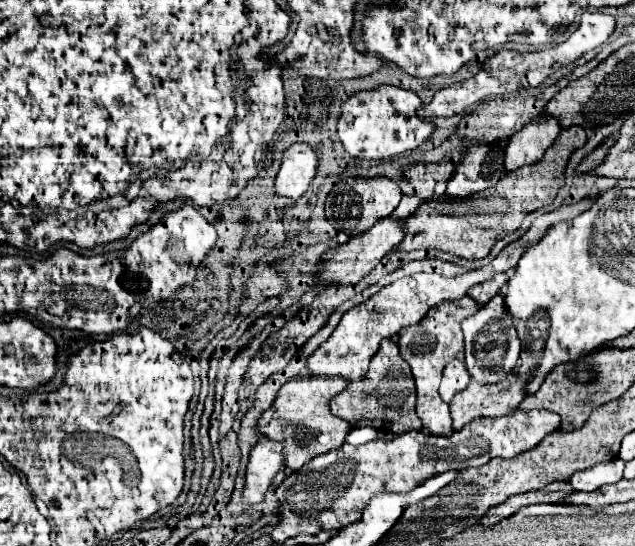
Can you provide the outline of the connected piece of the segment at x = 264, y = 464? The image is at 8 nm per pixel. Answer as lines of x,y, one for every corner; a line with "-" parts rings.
260,439
258,445
254,445
252,453
250,453
250,461
248,461
248,469
246,469
246,487
244,487
244,505
256,505
260,501
264,501
264,495
272,483
272,479
284,469
284,455
282,455
284,447
280,445
280,441
272,441
272,439

